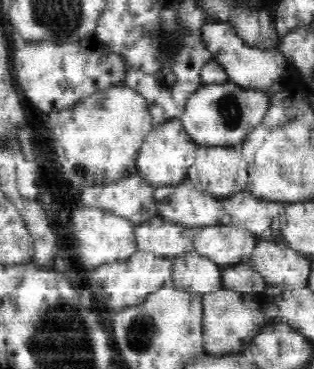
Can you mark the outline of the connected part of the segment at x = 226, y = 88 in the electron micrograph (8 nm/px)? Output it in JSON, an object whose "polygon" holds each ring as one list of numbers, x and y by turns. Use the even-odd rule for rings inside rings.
{"polygon":[[229,80,225,83,203,84,195,94,190,95,179,119,198,145,233,146,243,142,257,124,261,124,270,104,271,93,257,87,243,87]]}

